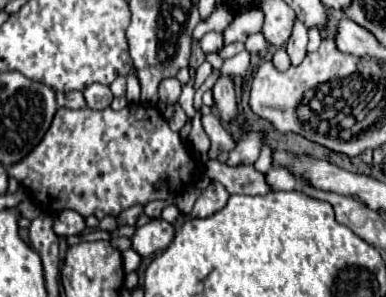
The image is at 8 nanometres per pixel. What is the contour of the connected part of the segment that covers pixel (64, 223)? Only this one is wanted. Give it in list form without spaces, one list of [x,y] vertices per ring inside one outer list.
[[[63,210],[53,216],[57,236],[77,236],[85,230],[85,220],[75,210]]]

